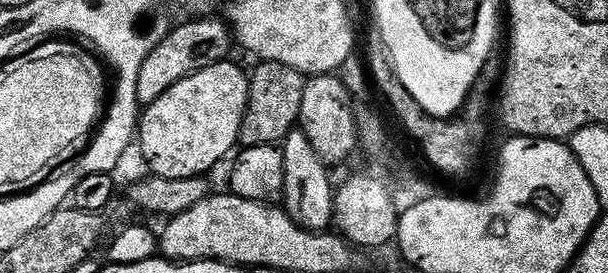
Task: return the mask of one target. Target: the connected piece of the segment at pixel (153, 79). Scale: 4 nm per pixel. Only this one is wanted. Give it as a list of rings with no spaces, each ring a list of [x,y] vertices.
[[[191,18],[188,22],[172,25],[167,35],[141,60],[141,68],[137,72],[137,100],[146,104],[157,100],[161,92],[165,92],[177,80],[195,70],[205,68],[214,62],[224,61],[233,47],[233,35],[224,19]]]

